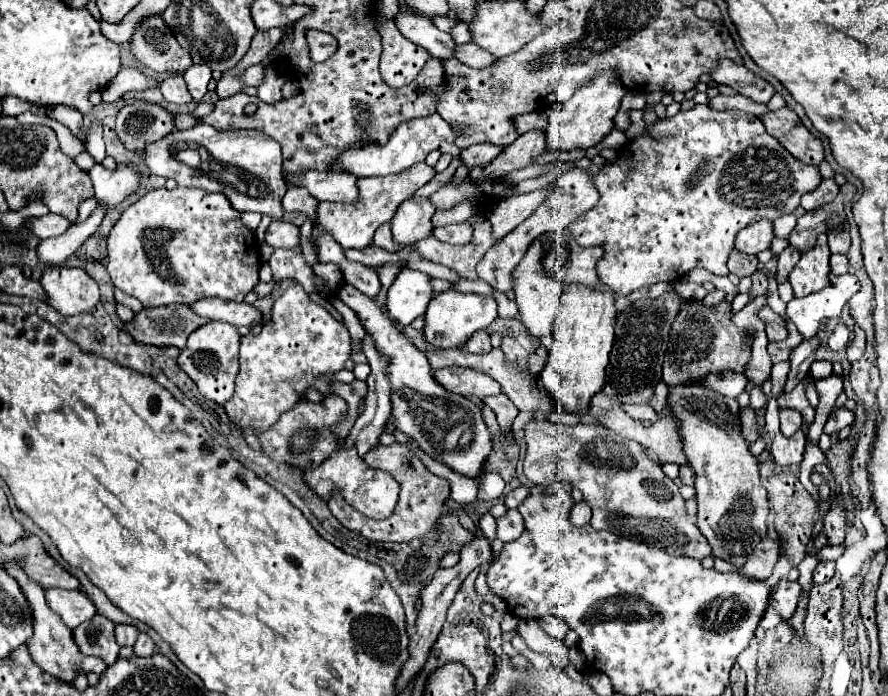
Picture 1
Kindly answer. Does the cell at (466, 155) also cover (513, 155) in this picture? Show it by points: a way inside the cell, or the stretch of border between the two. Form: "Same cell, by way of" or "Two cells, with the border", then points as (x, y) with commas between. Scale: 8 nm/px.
Two cells, with the border (470, 170), (473, 170), (475, 167), (479, 168), (489, 165), (495, 157), (499, 156), (503, 148)

